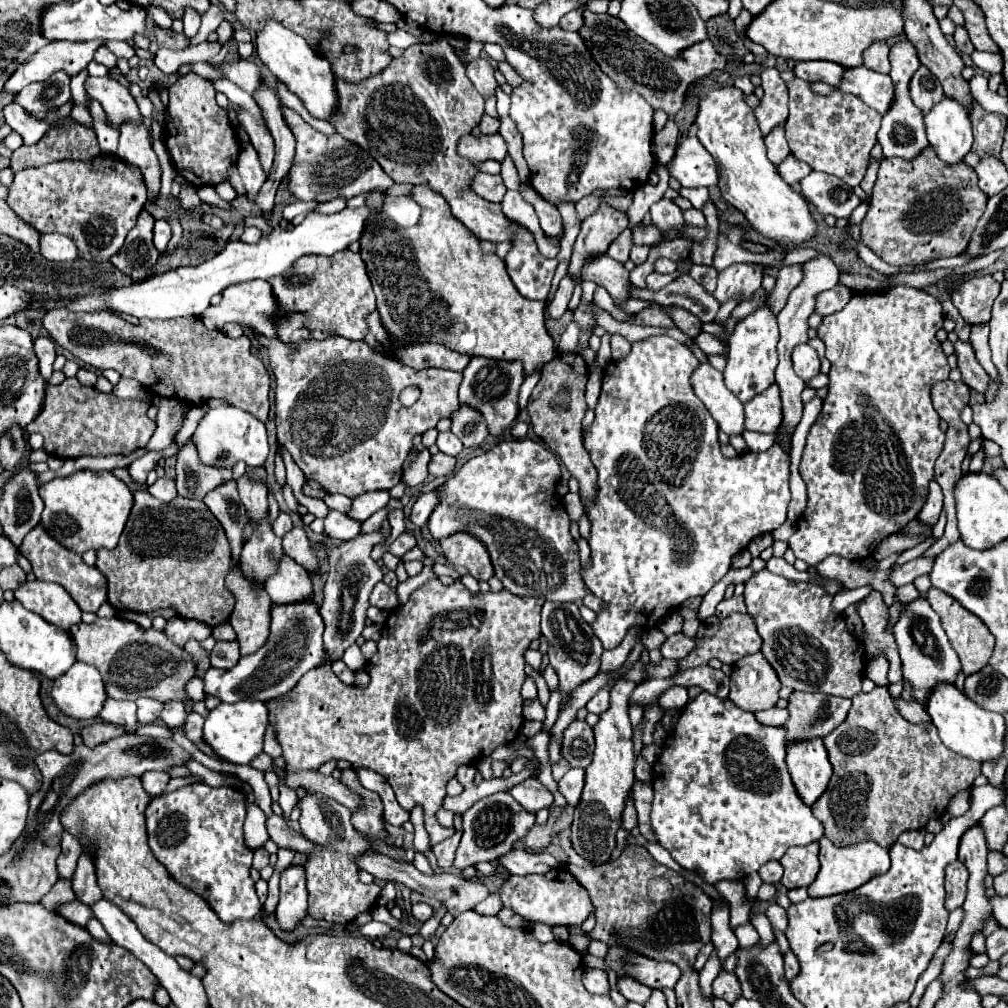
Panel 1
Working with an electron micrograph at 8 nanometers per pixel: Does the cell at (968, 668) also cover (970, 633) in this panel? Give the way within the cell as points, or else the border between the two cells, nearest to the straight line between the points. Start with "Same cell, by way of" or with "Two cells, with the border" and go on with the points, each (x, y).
Same cell, by way of (967, 664), (972, 652)

